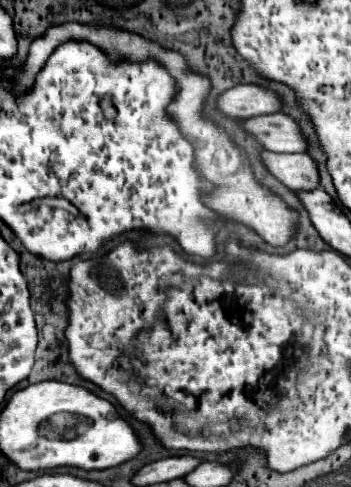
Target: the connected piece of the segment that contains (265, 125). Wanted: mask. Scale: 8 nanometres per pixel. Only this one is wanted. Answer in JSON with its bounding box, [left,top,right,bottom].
[244,113,310,153]

